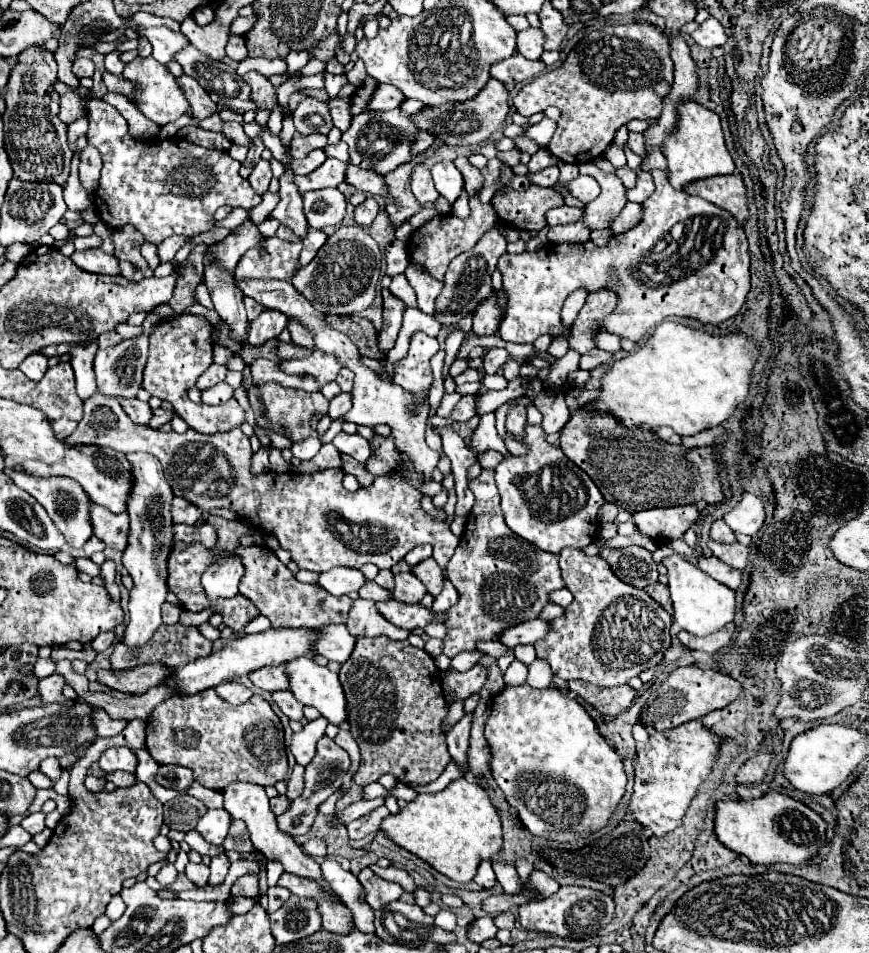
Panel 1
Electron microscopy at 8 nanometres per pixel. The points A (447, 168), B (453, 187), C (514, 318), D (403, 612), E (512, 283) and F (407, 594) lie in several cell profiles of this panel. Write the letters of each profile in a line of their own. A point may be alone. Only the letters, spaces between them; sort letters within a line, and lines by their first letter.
A B
C E
D
F

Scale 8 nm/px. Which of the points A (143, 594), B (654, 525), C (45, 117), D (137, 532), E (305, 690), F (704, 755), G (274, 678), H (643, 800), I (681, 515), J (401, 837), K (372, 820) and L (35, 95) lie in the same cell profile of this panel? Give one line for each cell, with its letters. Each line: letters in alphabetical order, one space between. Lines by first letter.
A D
B I
C L
E
F H
G
J
K

